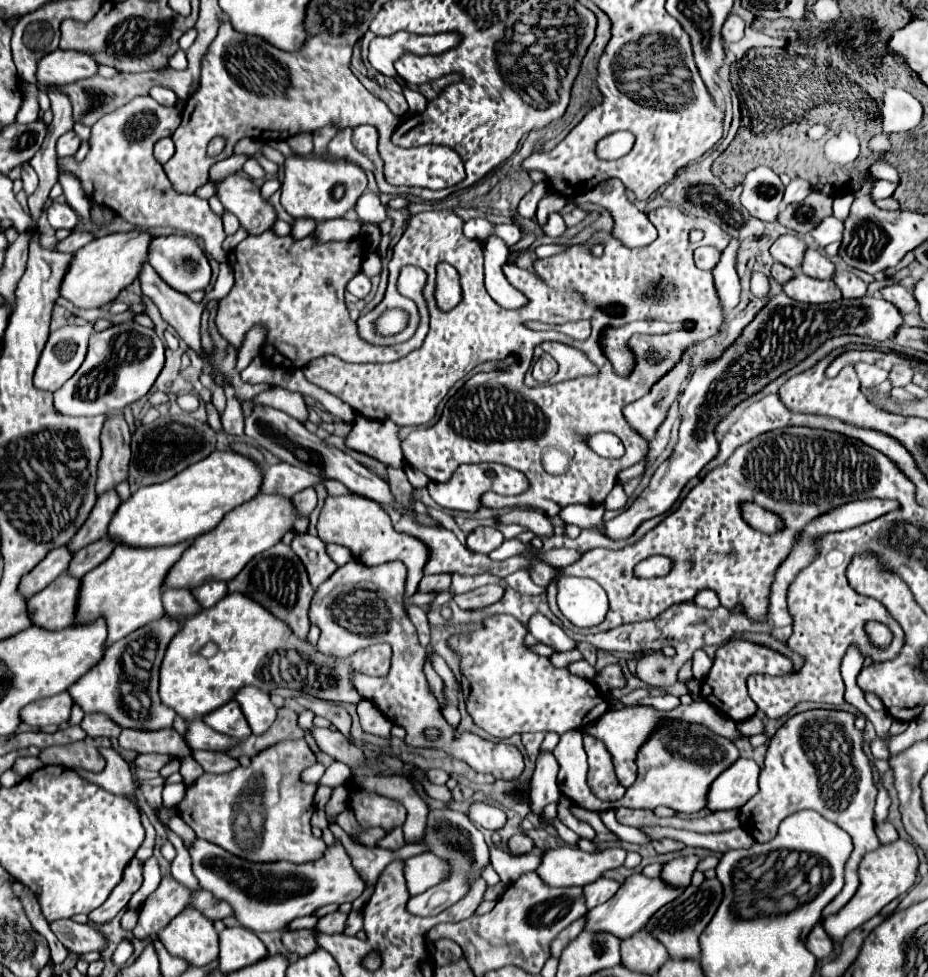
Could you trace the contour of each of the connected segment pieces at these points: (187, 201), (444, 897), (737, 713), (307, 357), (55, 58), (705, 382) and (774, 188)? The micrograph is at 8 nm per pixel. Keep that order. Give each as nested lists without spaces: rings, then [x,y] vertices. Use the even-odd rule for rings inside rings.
[[[137,96],[111,114],[105,114],[91,128],[91,150],[83,162],[77,164],[73,158],[59,158],[59,168],[73,172],[81,180],[87,198],[95,204],[107,206],[141,228],[165,226],[199,236],[205,242],[205,250],[217,262],[227,262],[227,252],[221,248],[221,242],[225,240],[221,218],[211,212],[207,200],[175,192],[163,172],[163,166],[153,156],[153,144],[159,138],[171,136],[179,122],[179,108],[161,106],[151,96]]]
[[[443,808],[443,810],[429,810],[425,836],[419,840],[429,848],[429,852],[437,854],[439,858],[445,858],[449,862],[449,878],[445,882],[439,882],[437,886],[429,888],[427,892],[419,896],[411,896],[407,902],[407,910],[415,916],[437,916],[445,908],[453,906],[453,902],[459,902],[465,896],[465,890],[469,890],[469,878],[481,878],[481,872],[485,866],[489,866],[489,844],[485,842],[481,830],[473,826],[467,814]]]
[[[731,640],[715,652],[713,666],[711,666],[707,678],[703,680],[703,682],[707,682],[707,686],[711,686],[711,692],[719,702],[717,708],[721,712],[725,712],[729,718],[733,718],[735,722],[747,720],[753,716],[753,712],[757,712],[755,704],[751,702],[751,698],[747,694],[747,678],[751,674],[773,674],[773,676],[791,674],[791,660],[785,658],[783,654],[773,652],[759,644],[745,642],[745,640]]]
[[[265,232],[259,236],[247,236],[233,252],[235,284],[231,292],[219,300],[215,324],[219,334],[235,348],[241,348],[253,326],[265,326],[267,338],[261,356],[269,366],[301,370],[323,354],[337,354],[341,360],[349,362],[393,362],[419,348],[427,336],[429,312],[421,296],[425,272],[417,266],[403,266],[397,278],[397,292],[411,298],[419,310],[419,326],[415,334],[407,342],[392,346],[375,346],[357,334],[357,324],[349,318],[343,292],[347,282],[361,270],[361,240],[317,244],[311,236],[293,240],[291,236],[279,238],[273,232]]]
[[[55,50],[41,58],[41,62],[37,64],[37,84],[41,88],[63,86],[81,78],[89,78],[95,72],[97,64],[91,58],[91,54],[75,50]]]
[[[785,294],[769,296],[767,304],[743,328],[739,338],[729,348],[725,348],[721,356],[703,362],[691,376],[679,398],[679,414],[683,418],[679,442],[673,454],[655,470],[649,486],[637,496],[637,500],[611,520],[603,520],[601,504],[567,506],[559,512],[561,520],[575,524],[581,530],[599,530],[611,540],[627,540],[641,522],[665,514],[679,498],[683,486],[717,456],[719,442],[715,438],[715,428],[739,402],[751,398],[769,382],[797,366],[829,338],[855,334],[871,340],[889,340],[899,324],[903,324],[899,310],[883,298],[863,296],[857,300],[837,300],[829,304],[803,304],[791,300]]]
[[[757,166],[745,174],[741,206],[759,220],[773,222],[779,214],[779,204],[783,198],[783,184],[779,176],[765,166]]]

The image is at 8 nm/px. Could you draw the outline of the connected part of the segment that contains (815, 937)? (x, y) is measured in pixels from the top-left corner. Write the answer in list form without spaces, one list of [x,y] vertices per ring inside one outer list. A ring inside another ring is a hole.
[[[817,924],[817,926],[807,934],[805,946],[807,946],[807,950],[809,950],[817,960],[823,960],[823,958],[827,958],[827,956],[833,952],[833,940],[827,936],[827,932],[823,930],[821,924]]]

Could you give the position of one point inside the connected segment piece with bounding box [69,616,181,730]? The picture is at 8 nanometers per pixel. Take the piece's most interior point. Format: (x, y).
(136, 659)

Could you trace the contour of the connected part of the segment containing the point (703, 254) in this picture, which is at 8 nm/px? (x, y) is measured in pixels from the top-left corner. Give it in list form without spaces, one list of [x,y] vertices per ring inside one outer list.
[[[703,246],[693,252],[693,260],[699,270],[713,270],[713,266],[717,266],[717,262],[719,262],[719,256],[721,254],[711,246]]]

